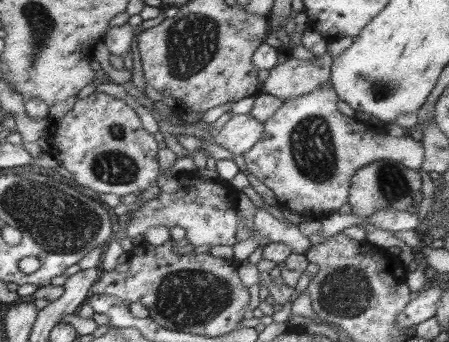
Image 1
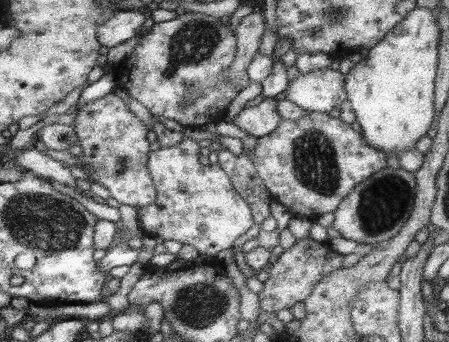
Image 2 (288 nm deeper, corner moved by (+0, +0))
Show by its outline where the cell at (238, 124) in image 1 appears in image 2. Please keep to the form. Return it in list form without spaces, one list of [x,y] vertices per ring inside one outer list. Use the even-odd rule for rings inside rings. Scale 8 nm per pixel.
[[[265,98],[263,102],[259,102],[253,108],[243,108],[231,120],[231,124],[241,128],[243,132],[247,132],[247,136],[253,136],[255,140],[275,132],[279,122],[281,122],[281,116],[275,108],[275,100],[271,100],[271,98]]]

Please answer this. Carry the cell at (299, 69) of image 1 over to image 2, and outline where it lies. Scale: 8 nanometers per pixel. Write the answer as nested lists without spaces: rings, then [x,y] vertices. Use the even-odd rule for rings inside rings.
[[[315,68],[311,72],[299,72],[289,80],[285,100],[303,108],[305,112],[329,112],[339,108],[347,100],[345,74],[331,68]]]

